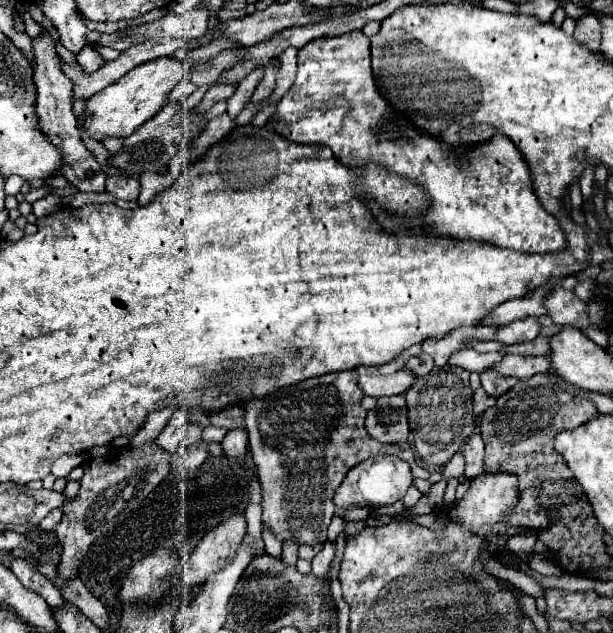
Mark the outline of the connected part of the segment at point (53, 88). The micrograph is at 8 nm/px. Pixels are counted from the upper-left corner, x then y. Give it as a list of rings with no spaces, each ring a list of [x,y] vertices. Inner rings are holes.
[[[42,28],[40,36],[32,40],[34,48],[34,82],[38,86],[38,114],[42,116],[42,130],[50,136],[50,142],[54,146],[62,148],[64,152],[64,168],[62,174],[68,178],[70,184],[74,184],[80,192],[106,192],[104,180],[106,174],[94,160],[94,156],[88,152],[88,148],[80,140],[78,124],[72,114],[72,88],[74,82],[64,74],[62,70],[62,58],[56,50],[56,40],[50,36],[46,28]]]

